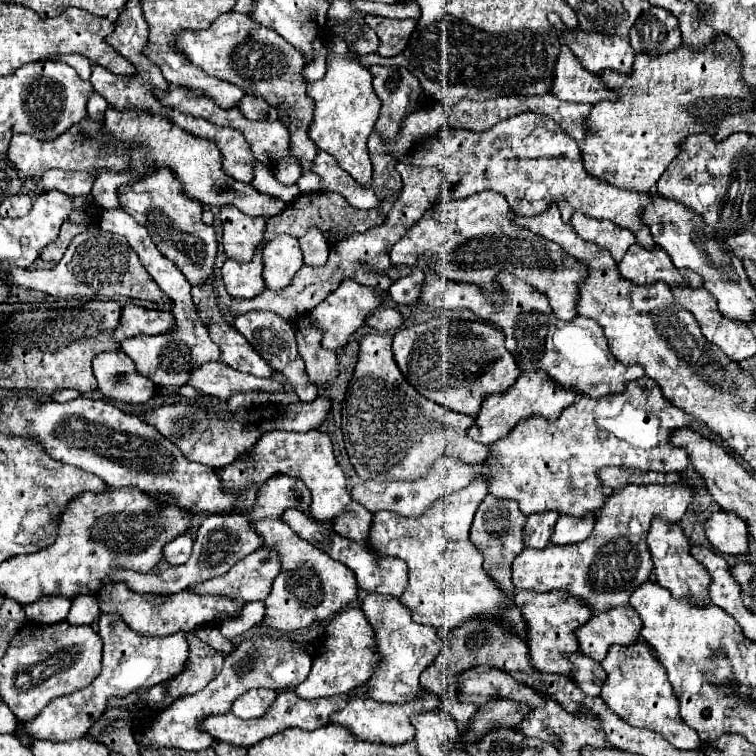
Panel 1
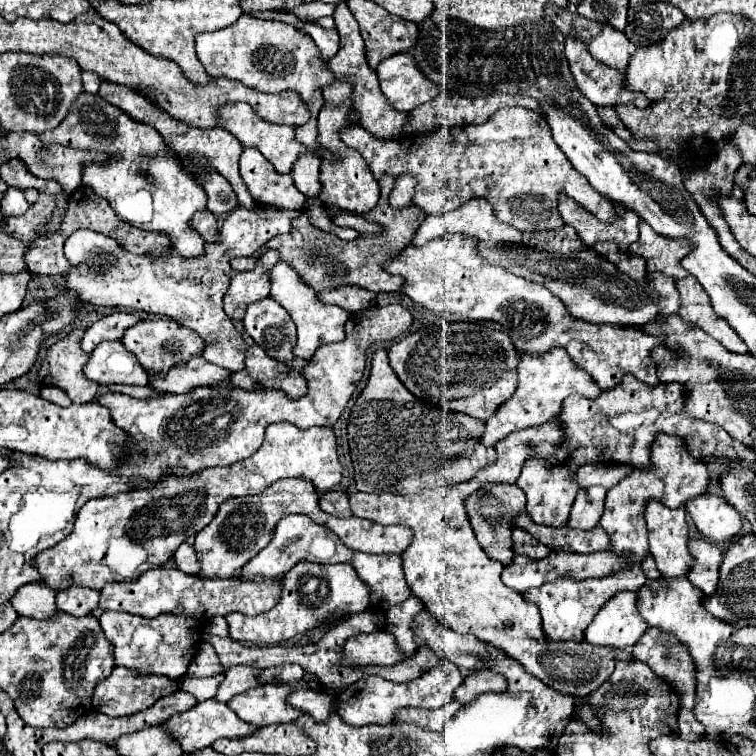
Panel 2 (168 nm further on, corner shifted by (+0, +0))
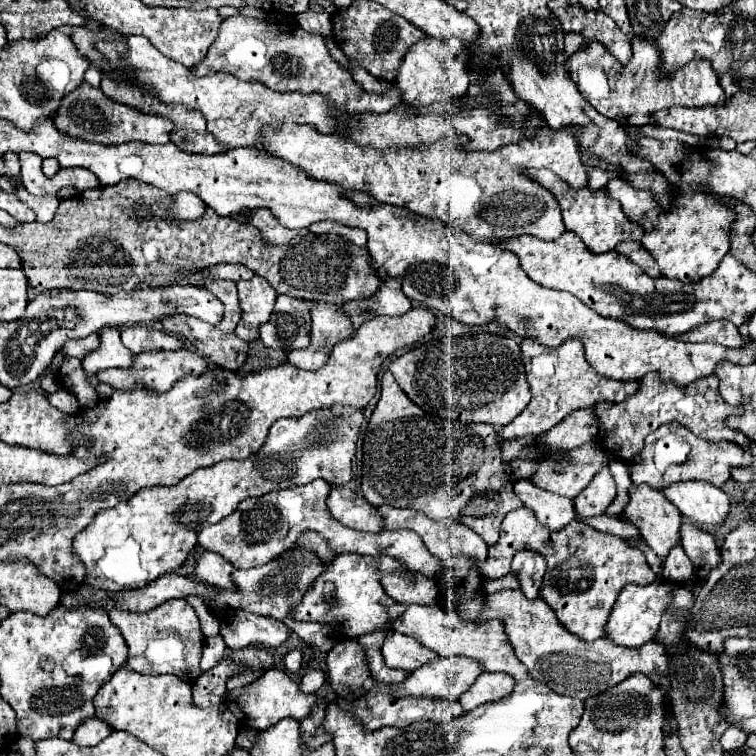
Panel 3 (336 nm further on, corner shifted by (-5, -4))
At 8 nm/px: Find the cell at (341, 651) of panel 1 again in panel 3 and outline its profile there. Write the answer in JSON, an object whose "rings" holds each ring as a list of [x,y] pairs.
{"rings":[[[389,631],[381,647],[381,653],[387,667],[405,669],[405,671],[415,671],[417,667],[437,659],[437,653],[429,651],[427,647],[417,643],[413,637],[407,637],[397,631]]]}

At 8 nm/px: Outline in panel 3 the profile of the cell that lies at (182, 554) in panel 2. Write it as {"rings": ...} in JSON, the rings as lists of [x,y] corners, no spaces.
{"rings":[[[205,551],[201,553],[201,557],[195,559],[195,577],[209,585],[231,589],[233,587],[231,571],[233,571],[233,565],[217,553]]]}

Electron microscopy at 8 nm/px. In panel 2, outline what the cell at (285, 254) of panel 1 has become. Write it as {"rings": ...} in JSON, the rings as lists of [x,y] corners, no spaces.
{"rings":[[[278,261],[278,265],[270,271],[270,279],[272,279],[270,297],[274,297],[292,315],[292,319],[294,319],[294,323],[298,327],[298,343],[292,349],[292,353],[296,357],[308,361],[318,347],[344,339],[344,323],[348,321],[350,313],[346,313],[338,305],[322,303],[318,299],[316,291],[312,287],[308,287],[306,283],[302,283],[300,275],[288,263],[284,263],[284,261]]]}

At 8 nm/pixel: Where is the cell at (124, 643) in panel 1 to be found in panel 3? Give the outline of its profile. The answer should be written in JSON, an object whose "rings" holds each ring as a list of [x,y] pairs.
{"rings":[[[171,599],[143,615],[111,609],[109,619],[121,631],[123,639],[127,641],[127,647],[129,647],[127,667],[129,669],[135,669],[137,673],[145,673],[145,675],[171,673],[187,683],[195,683],[201,671],[199,661],[201,661],[205,635],[201,633],[201,625],[199,625],[199,617],[195,609],[187,601]]]}

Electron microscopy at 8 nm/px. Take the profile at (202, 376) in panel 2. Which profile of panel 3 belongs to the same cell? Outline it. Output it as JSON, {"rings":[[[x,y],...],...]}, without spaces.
{"rings":[[[179,349],[179,351],[151,351],[151,353],[141,353],[135,355],[133,361],[133,369],[109,369],[109,371],[101,371],[97,373],[97,379],[103,383],[109,383],[113,389],[119,391],[131,391],[137,387],[149,389],[149,391],[169,391],[179,379],[183,379],[183,375],[203,375],[209,369],[207,359],[203,359],[201,355],[197,355],[195,351],[189,349]]]}

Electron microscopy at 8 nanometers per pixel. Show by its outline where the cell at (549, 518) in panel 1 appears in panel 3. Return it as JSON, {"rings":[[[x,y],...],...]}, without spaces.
{"rings":[[[531,549],[529,551],[519,551],[513,557],[511,571],[519,577],[521,589],[523,589],[527,599],[537,599],[545,569],[547,569],[547,561],[539,553],[535,553]]]}

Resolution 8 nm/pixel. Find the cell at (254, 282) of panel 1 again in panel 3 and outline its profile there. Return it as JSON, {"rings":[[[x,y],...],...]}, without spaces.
{"rings":[[[255,275],[249,281],[237,283],[237,289],[243,319],[237,323],[235,333],[245,341],[253,341],[259,337],[259,323],[265,323],[269,319],[277,293],[267,283],[267,279],[259,279],[259,275]]]}

